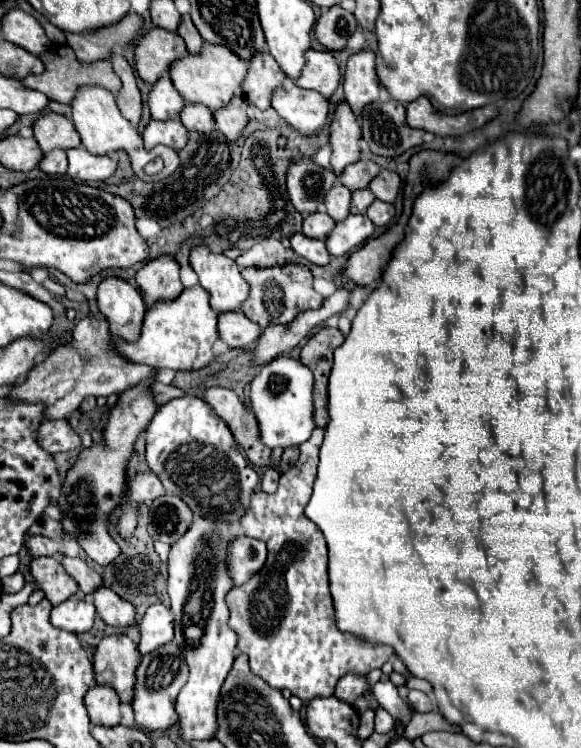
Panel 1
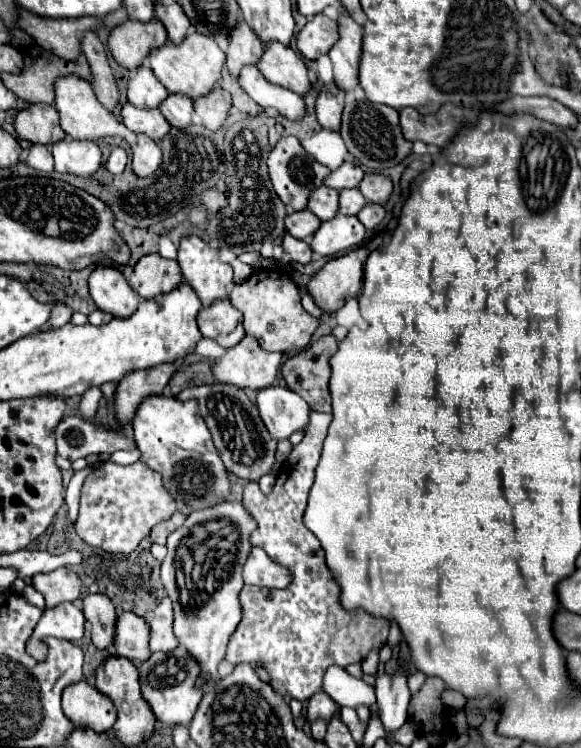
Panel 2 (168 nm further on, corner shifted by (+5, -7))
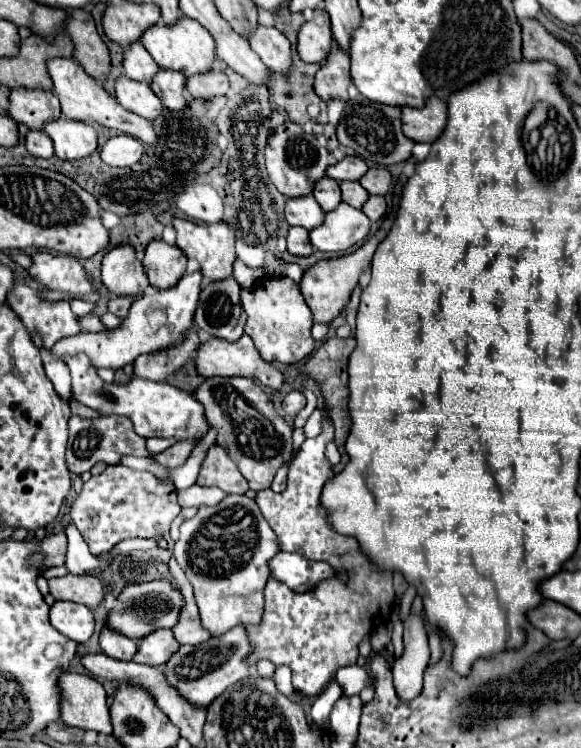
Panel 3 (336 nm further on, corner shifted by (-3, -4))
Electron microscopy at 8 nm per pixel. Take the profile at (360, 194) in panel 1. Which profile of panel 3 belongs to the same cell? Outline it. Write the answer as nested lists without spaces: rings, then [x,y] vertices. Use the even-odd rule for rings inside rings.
[[[341,182],[341,192],[343,202],[351,204],[353,208],[361,208],[369,198],[369,192],[359,182]]]

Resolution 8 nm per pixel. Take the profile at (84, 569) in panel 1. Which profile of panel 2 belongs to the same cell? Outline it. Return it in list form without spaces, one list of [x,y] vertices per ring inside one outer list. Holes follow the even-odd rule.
[[[101,593],[85,595],[85,619],[91,623],[91,639],[97,649],[113,647],[115,637],[115,605]]]

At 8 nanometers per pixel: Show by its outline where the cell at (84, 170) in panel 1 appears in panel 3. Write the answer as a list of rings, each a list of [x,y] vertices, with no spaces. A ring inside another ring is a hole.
[[[59,118],[47,124],[43,132],[53,140],[55,154],[61,160],[89,158],[97,150],[97,132],[87,122],[71,122]]]

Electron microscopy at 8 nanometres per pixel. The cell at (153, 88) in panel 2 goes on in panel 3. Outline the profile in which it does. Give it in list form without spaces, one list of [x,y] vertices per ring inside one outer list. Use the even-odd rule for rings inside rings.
[[[131,44],[131,48],[125,50],[123,68],[125,68],[127,78],[145,82],[145,84],[151,84],[155,74],[159,72],[159,66],[151,58],[151,54],[143,48],[143,44]]]

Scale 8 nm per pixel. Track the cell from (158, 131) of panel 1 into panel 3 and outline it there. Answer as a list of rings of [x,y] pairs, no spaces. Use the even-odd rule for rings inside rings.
[[[121,76],[115,82],[115,94],[125,110],[143,116],[149,122],[163,114],[163,104],[149,84],[139,84],[135,80],[127,80],[127,76]]]

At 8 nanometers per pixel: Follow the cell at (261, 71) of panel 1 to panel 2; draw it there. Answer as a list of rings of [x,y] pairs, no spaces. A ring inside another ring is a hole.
[[[239,19],[239,23],[231,27],[231,37],[227,45],[227,69],[233,77],[237,77],[243,65],[257,65],[261,53],[261,39],[255,35],[255,31],[251,31],[251,27],[247,27],[243,19]]]

